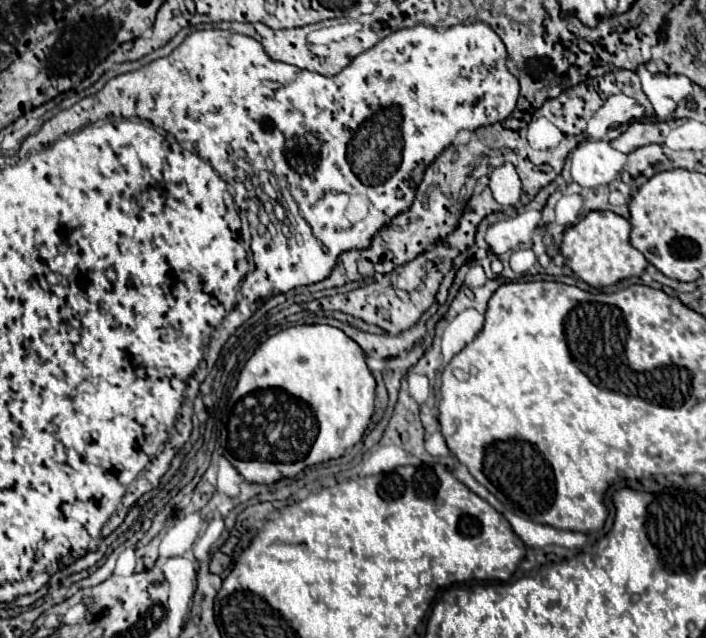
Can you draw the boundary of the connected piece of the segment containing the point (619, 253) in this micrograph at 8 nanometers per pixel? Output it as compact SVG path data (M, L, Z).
M592 210L580 222L564 228L560 252L564 254L566 266L592 288L610 286L620 280L640 276L648 264L646 258L630 244L630 222L610 210Z

